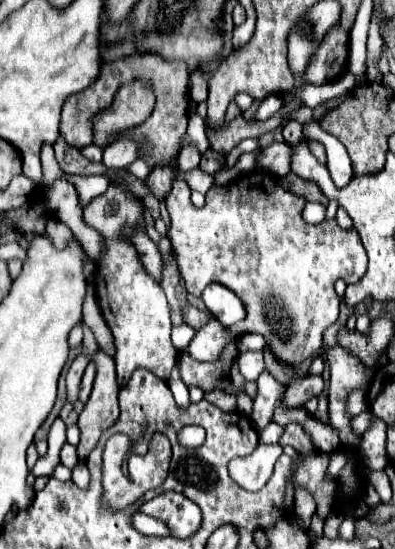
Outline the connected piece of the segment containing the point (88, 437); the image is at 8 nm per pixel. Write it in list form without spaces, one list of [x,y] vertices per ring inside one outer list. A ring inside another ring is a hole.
[[[97,351],[93,361],[97,365],[95,385],[77,422],[81,429],[81,443],[77,447],[77,453],[83,461],[97,445],[103,431],[107,431],[119,419],[119,405],[117,405],[119,385],[115,377],[115,363],[103,351]]]

